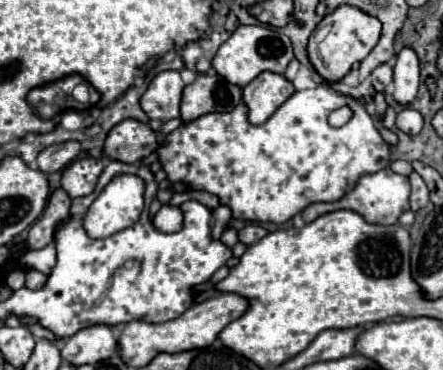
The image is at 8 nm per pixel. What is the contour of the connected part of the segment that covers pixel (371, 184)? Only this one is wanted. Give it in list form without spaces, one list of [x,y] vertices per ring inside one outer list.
[[[384,168],[376,174],[366,174],[362,176],[354,190],[350,190],[346,196],[342,196],[340,200],[336,202],[318,202],[318,204],[310,204],[302,210],[302,218],[304,222],[312,222],[316,220],[318,216],[326,214],[326,212],[334,212],[334,210],[356,210],[360,212],[368,222],[372,224],[396,224],[398,222],[398,216],[406,210],[410,210],[410,204],[408,204],[408,196],[410,196],[410,182],[406,176],[400,176],[400,174],[394,174],[390,168]]]

